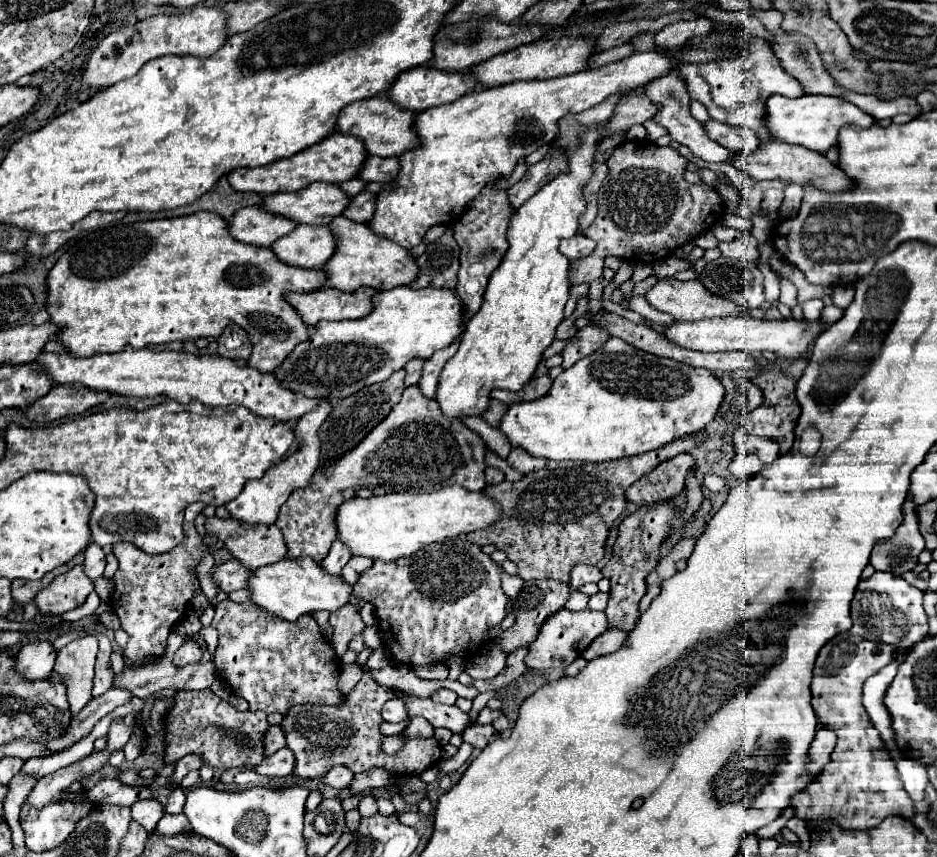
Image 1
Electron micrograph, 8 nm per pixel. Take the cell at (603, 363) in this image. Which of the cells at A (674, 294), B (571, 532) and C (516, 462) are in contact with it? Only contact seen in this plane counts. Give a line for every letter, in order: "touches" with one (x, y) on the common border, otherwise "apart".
A: apart
B: touches (633, 455)
C: touches (530, 453)

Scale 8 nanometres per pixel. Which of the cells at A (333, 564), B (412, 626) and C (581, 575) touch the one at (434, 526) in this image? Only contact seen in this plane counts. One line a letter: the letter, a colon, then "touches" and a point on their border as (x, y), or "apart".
A: touches (345, 546)
B: touches (417, 550)
C: apart

